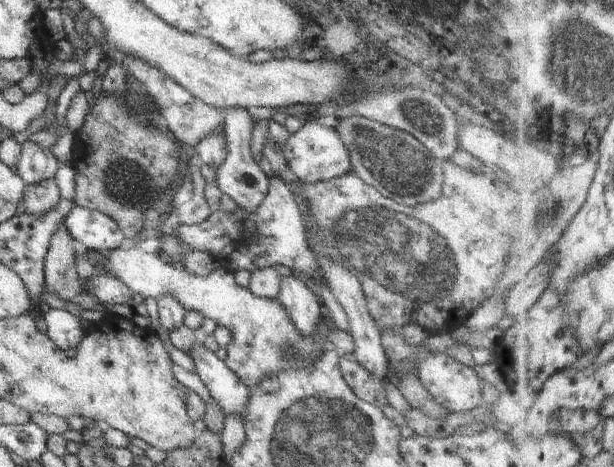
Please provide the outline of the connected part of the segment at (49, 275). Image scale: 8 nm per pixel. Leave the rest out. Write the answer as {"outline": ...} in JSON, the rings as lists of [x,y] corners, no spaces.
{"outline":[[[63,223],[51,238],[45,254],[44,280],[47,291],[63,301],[73,301],[83,290],[74,264],[76,252],[73,240]]]}

